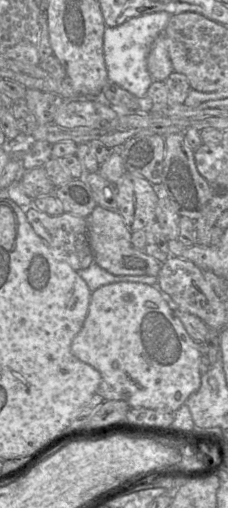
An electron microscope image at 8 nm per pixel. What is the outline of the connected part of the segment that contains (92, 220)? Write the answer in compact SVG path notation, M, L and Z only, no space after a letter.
M96 206L93 212L86 218L86 222L94 262L100 267L113 275L158 276L162 262L136 249L131 244L132 231L119 213Z

